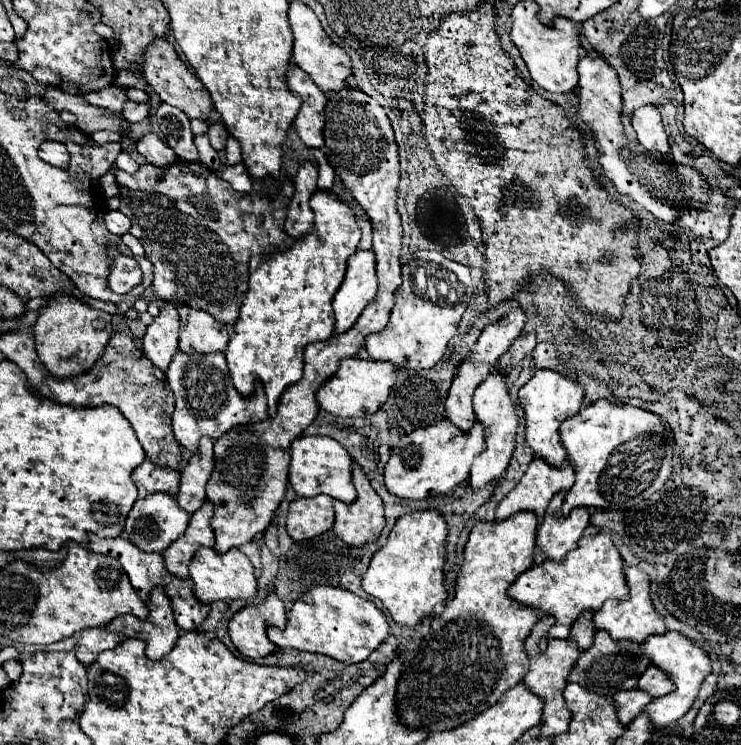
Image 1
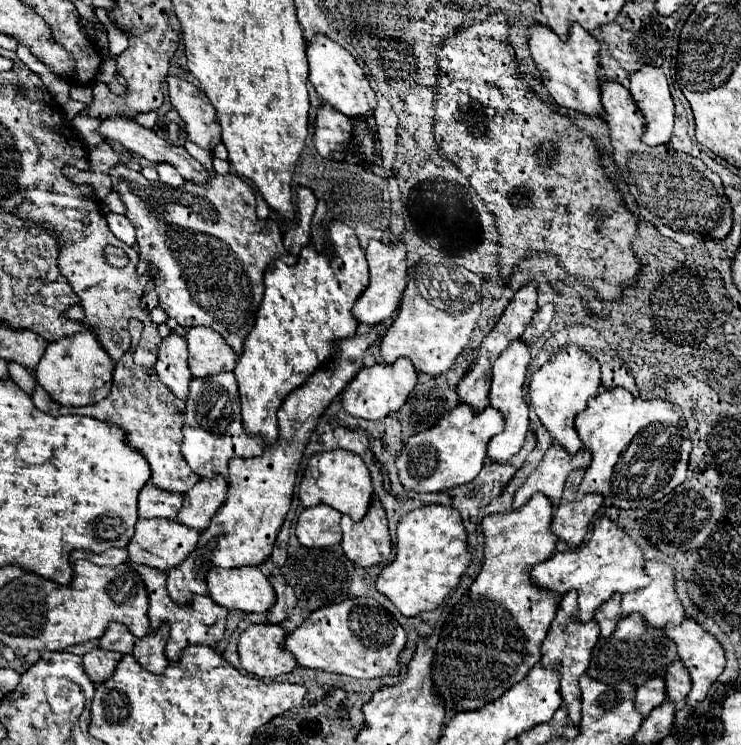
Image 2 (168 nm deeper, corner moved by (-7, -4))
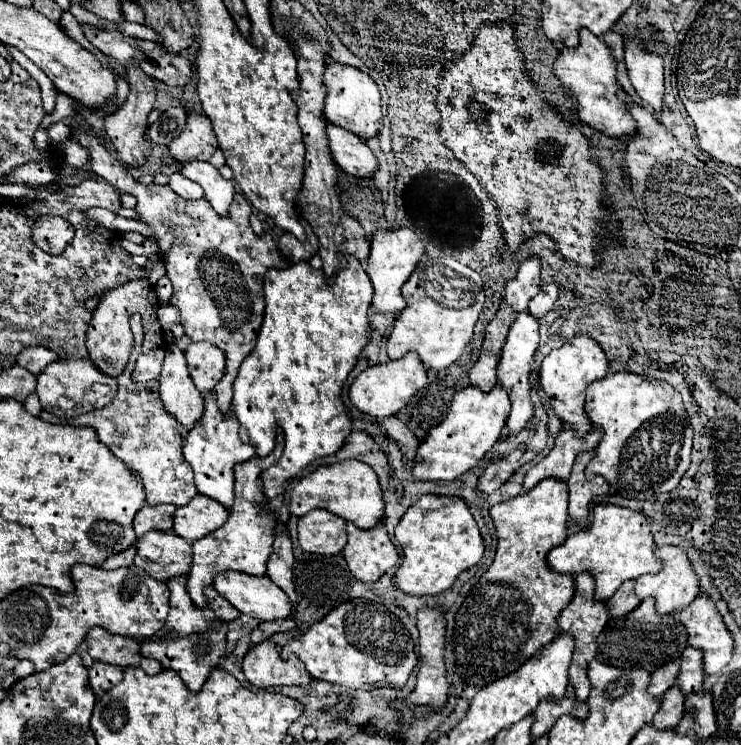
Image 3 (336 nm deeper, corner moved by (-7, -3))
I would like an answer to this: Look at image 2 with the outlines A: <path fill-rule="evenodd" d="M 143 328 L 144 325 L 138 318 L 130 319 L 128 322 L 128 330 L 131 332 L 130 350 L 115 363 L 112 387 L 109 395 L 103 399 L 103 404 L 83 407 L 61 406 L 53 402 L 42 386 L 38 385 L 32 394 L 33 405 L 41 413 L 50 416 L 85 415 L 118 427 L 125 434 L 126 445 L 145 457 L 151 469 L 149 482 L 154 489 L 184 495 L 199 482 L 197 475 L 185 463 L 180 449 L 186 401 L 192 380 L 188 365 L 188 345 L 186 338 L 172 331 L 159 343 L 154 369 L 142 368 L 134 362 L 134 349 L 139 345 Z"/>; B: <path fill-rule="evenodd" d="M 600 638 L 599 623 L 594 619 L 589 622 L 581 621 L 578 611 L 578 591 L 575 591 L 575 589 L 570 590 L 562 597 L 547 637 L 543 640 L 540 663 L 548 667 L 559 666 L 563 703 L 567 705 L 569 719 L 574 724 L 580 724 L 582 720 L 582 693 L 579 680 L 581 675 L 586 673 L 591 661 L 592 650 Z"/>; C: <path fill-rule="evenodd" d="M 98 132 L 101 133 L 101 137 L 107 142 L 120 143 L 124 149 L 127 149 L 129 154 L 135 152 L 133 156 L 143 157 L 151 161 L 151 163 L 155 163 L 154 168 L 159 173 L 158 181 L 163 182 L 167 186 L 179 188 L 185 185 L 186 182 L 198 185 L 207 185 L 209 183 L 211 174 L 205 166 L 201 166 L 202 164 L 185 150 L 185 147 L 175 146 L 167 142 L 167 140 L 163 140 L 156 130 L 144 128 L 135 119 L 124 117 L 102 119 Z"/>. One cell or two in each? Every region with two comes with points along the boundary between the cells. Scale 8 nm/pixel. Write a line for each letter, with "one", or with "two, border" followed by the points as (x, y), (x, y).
A: two, border (154, 369), (158, 379), (176, 397), (185, 401)
B: one
C: two, border (156, 164), (159, 162), (169, 164), (186, 181)

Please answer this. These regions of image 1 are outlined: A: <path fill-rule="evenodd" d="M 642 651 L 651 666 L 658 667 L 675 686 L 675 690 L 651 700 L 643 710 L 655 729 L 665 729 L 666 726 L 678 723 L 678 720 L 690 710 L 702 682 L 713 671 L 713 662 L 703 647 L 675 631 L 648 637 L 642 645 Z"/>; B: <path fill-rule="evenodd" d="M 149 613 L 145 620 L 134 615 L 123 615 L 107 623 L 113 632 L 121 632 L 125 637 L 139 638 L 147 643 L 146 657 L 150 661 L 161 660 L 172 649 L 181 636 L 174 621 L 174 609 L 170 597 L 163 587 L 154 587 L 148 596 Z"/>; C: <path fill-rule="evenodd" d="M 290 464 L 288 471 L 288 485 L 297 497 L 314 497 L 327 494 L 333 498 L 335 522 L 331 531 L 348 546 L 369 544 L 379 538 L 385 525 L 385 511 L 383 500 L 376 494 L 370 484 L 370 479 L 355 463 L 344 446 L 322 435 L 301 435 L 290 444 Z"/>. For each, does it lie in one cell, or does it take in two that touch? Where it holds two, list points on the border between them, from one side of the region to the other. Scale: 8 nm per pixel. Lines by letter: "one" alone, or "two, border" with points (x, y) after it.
A: one
B: one
C: two, border (354, 462), (351, 480), (355, 497), (348, 502), (333, 499)

